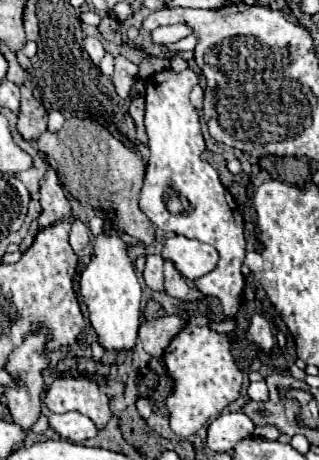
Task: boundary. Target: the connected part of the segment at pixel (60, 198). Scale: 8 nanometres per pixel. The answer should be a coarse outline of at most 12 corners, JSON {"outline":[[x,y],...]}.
{"outline":[[50,165],[40,179],[42,219],[46,229],[74,219],[56,171]]}

